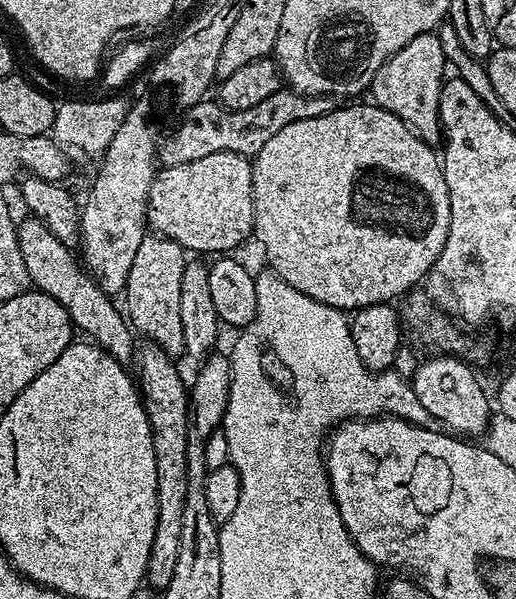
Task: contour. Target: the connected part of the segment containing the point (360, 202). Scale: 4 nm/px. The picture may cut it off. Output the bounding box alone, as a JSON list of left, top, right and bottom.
[252,102,451,310]

